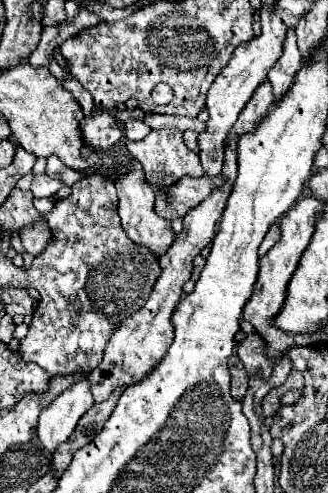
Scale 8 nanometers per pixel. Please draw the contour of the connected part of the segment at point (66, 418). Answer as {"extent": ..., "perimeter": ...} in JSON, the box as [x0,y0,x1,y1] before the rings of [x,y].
{"extent":[37,378,95,450],"perimeter":[[[83,378],[65,388],[39,416],[37,436],[47,450],[55,450],[75,430],[79,418],[95,404],[89,392],[89,380]]]}

